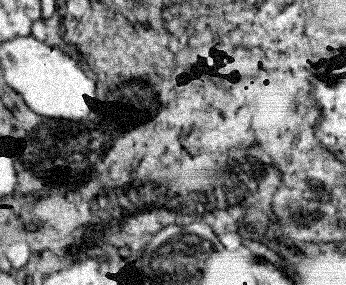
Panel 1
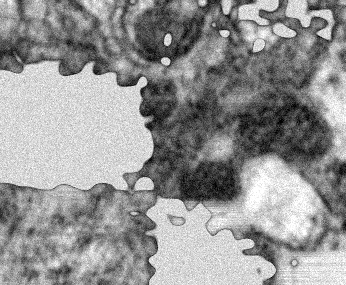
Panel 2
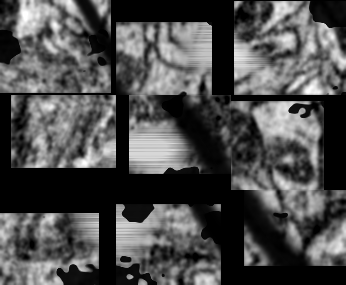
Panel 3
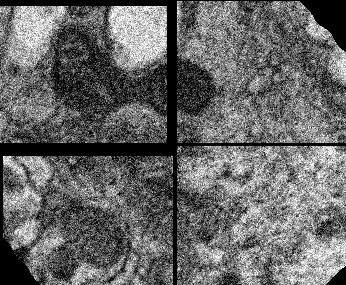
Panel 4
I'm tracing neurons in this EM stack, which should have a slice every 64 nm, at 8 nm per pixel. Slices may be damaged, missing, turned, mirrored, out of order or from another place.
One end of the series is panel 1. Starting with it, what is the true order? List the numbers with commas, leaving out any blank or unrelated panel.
1, 4, 2, 3

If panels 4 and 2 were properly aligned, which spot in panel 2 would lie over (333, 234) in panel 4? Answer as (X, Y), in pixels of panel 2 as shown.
(3, 202)

